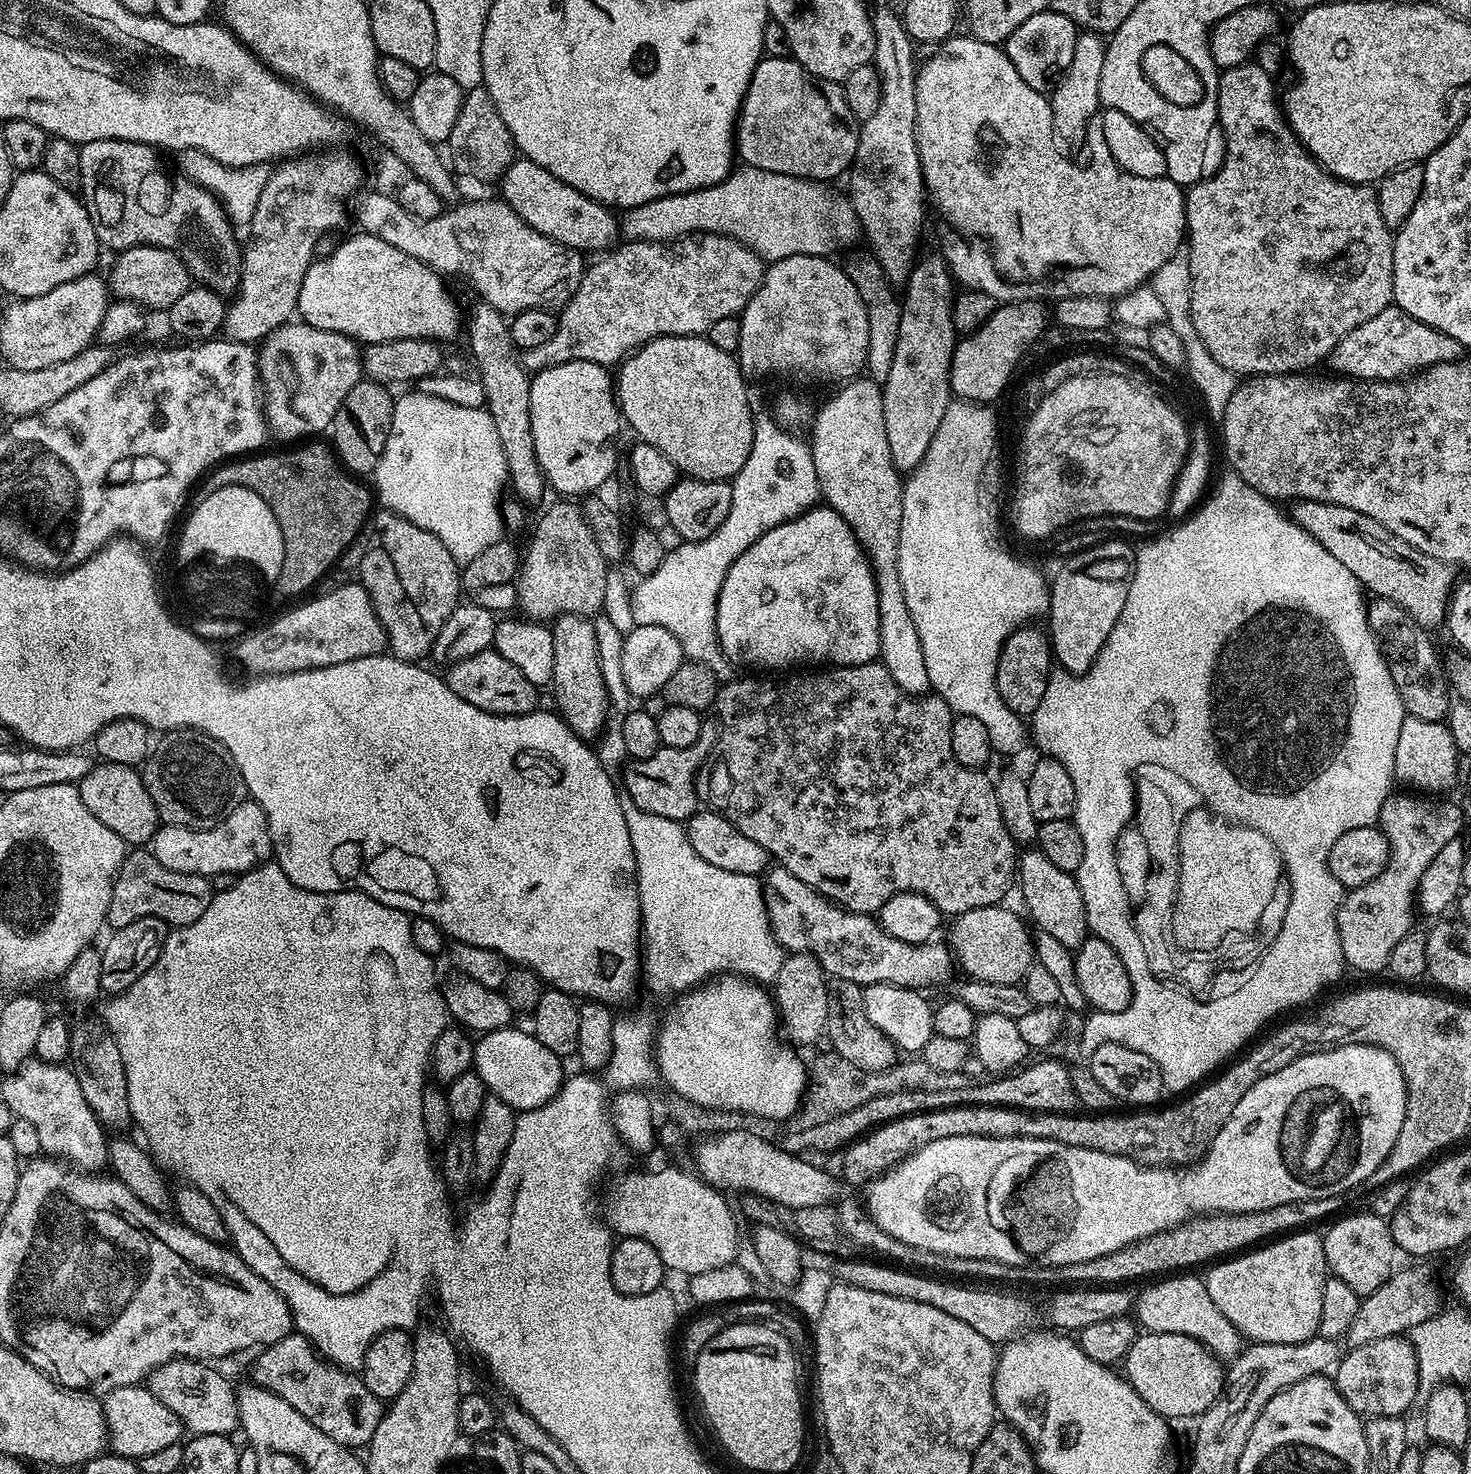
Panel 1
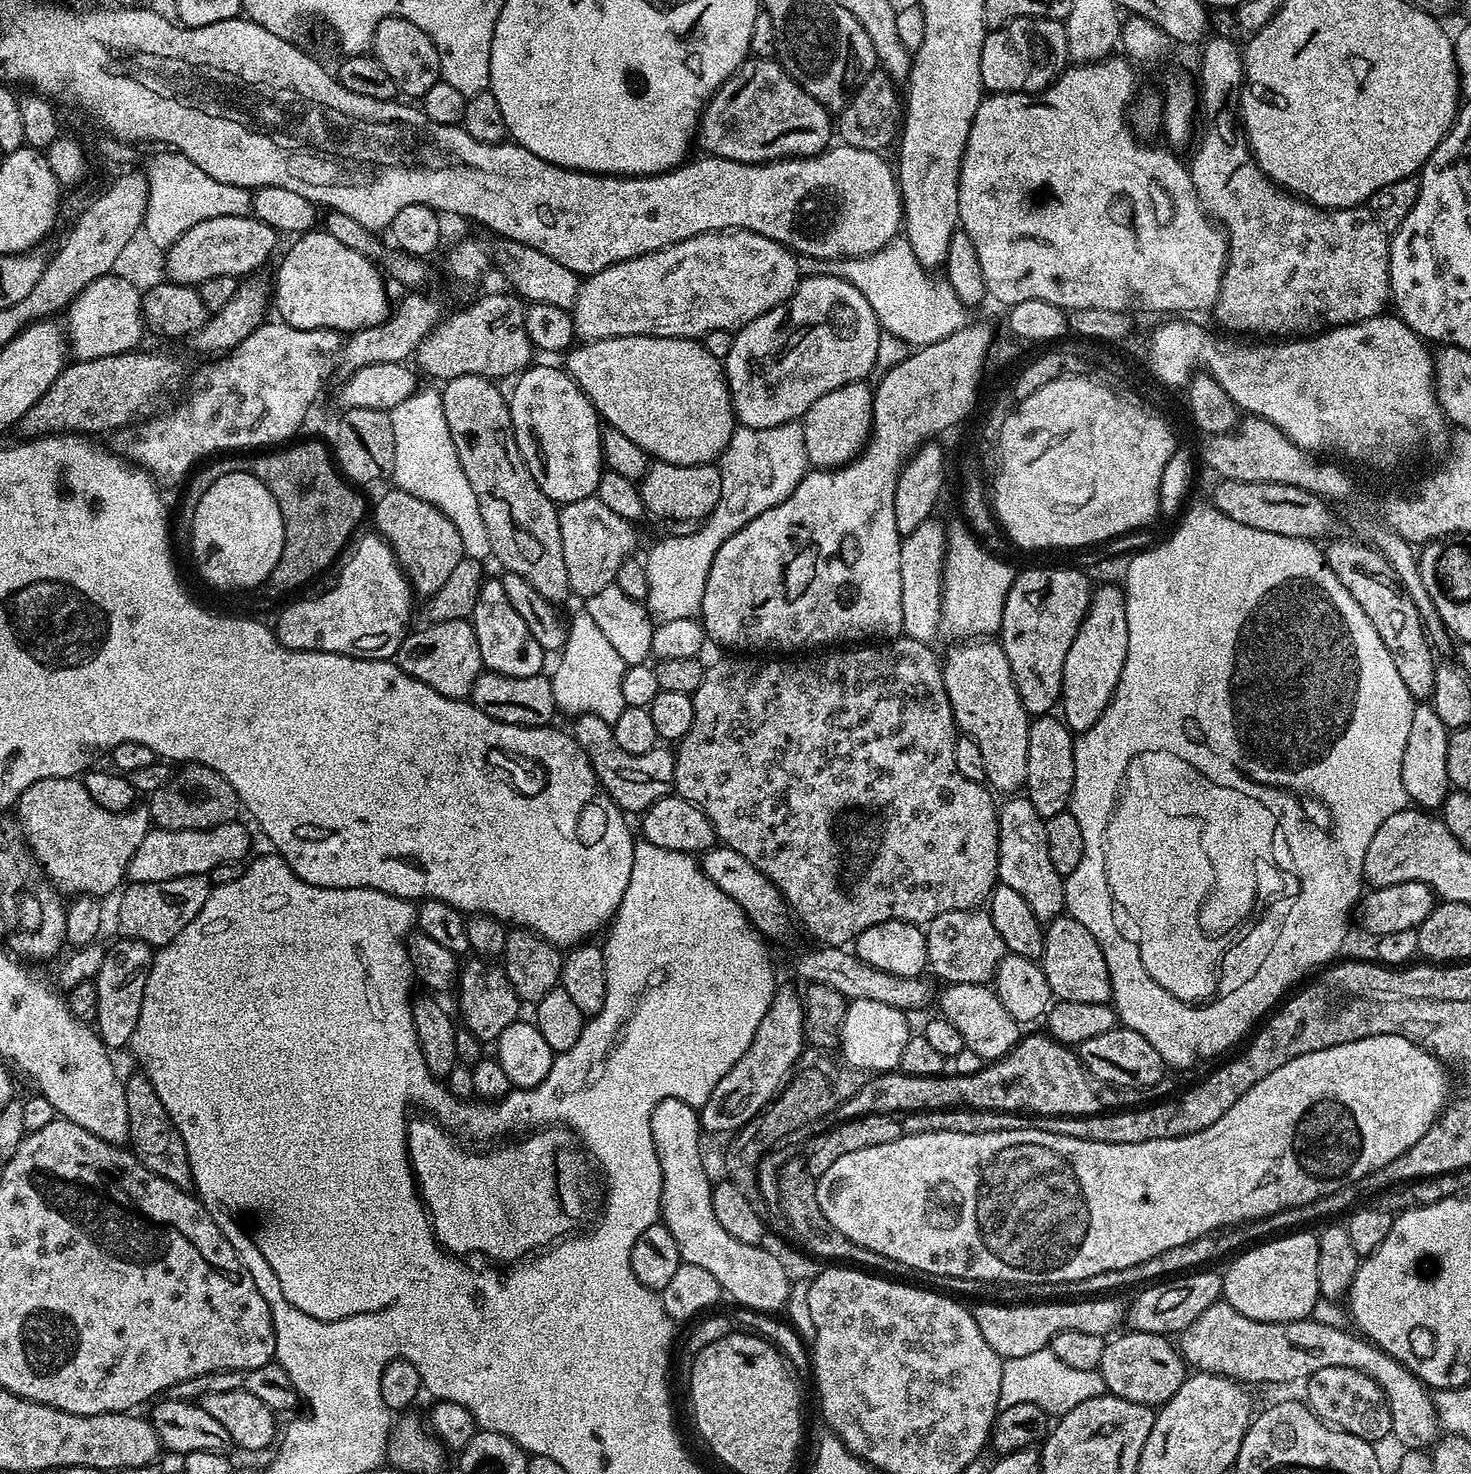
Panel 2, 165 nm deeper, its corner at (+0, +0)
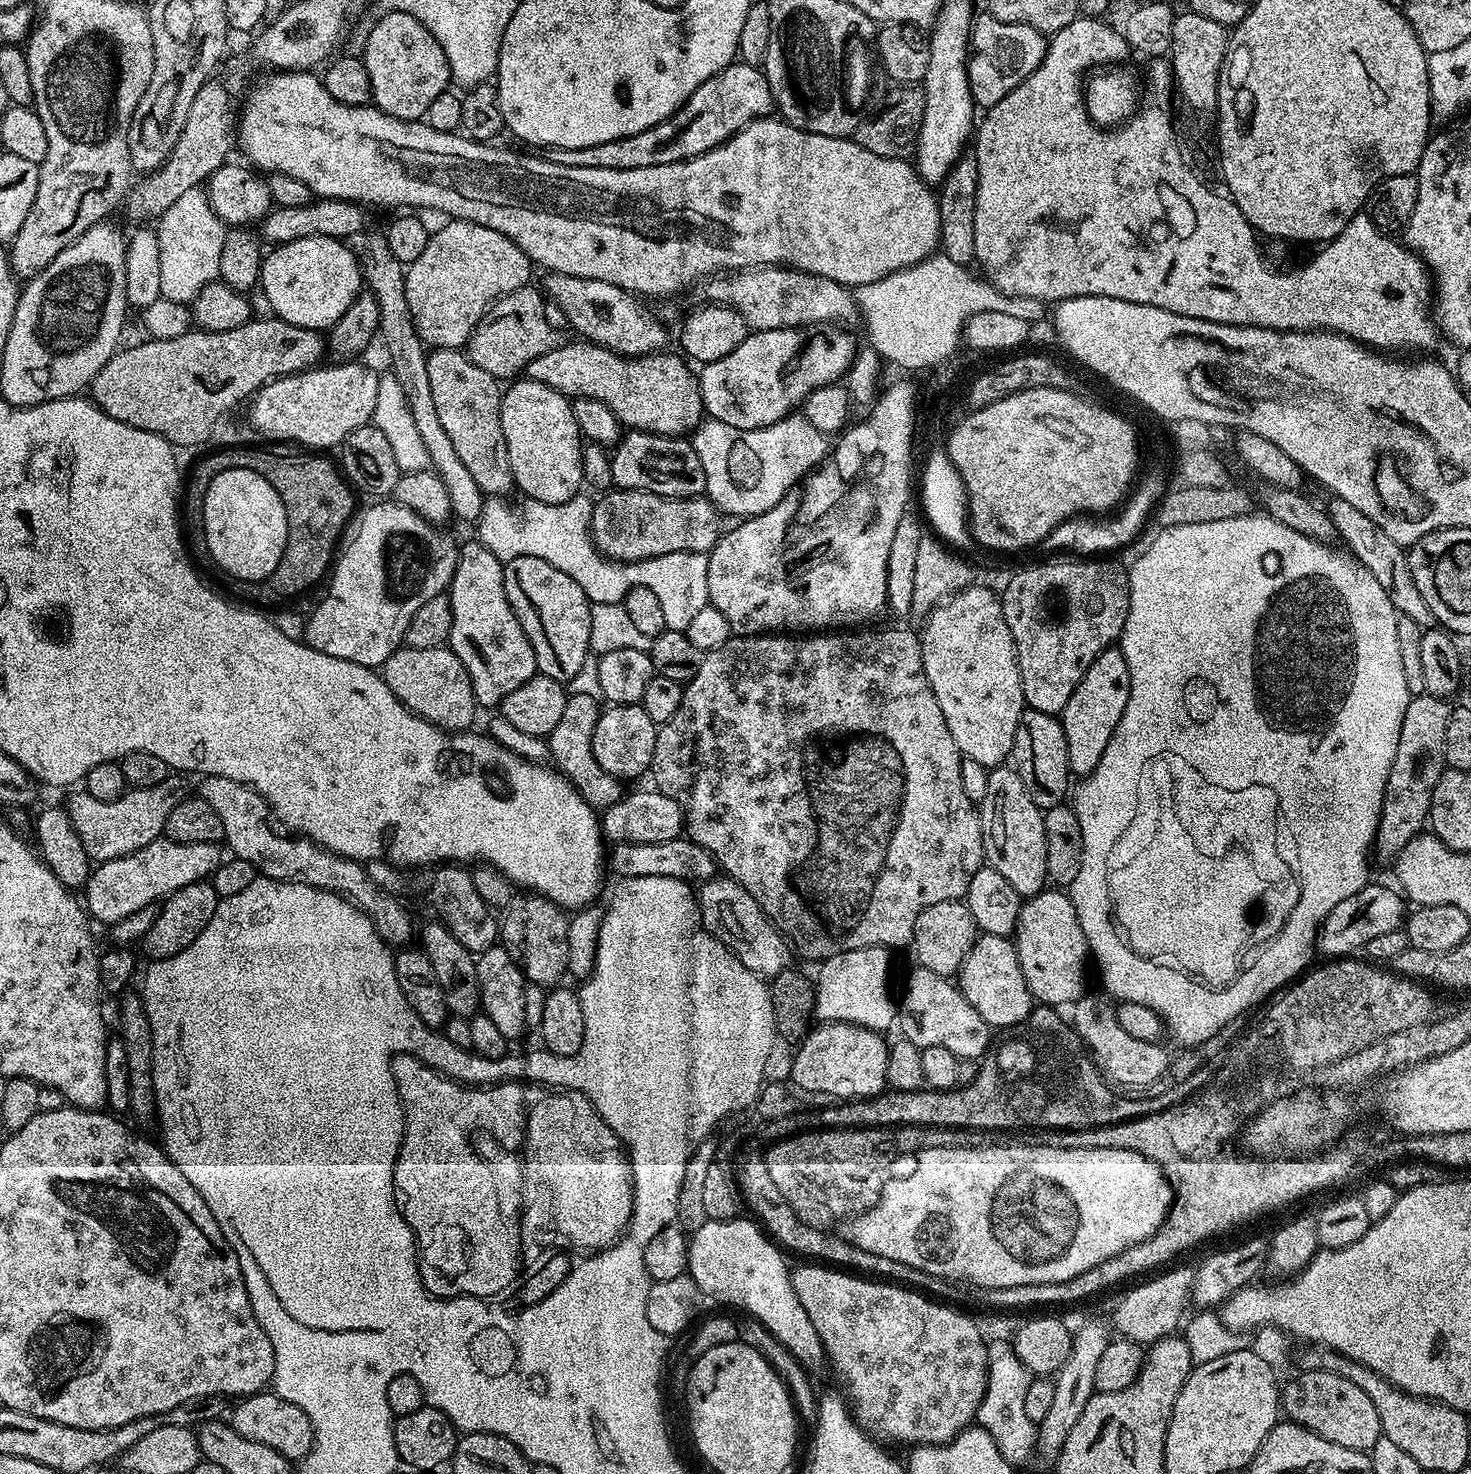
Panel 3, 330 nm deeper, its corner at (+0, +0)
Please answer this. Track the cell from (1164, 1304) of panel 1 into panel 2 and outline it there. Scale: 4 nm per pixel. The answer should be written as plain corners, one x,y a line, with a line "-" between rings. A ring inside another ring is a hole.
1223,1298
1216,1301
1214,1306
1202,1310
1190,1326
1178,1336
1178,1351
1189,1365
1193,1364
1196,1372
1210,1372
1219,1376
1228,1376
1245,1386
1252,1384
1292,1384
1295,1380
1307,1381
1308,1377
1318,1374
1318,1370
1326,1370
1326,1366
1346,1366
1352,1370
1362,1370
1366,1375
1374,1378
1384,1391
1384,1397
1390,1406
1393,1437
1404,1443
1405,1449
1427,1449
1436,1443
1442,1429
1440,1419
1436,1417
1436,1401
1428,1385
1423,1384
1400,1360
1395,1360
1377,1348
1371,1340
1355,1331
1343,1332
1334,1326
1322,1326
1313,1320
1304,1319
1288,1322
1264,1322
1246,1318
1238,1310
1230,1306

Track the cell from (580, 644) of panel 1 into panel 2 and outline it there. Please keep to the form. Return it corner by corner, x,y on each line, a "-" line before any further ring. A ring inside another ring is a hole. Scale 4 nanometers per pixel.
463,376
447,381
440,392
442,414
446,414
450,438
454,438
454,450
458,450
458,462
462,462
462,470
466,470
466,479
470,482
470,490
474,490
474,498
478,498
478,510
482,510
482,522
486,522
486,534
490,538
494,560
501,564
504,572
526,578
526,582
530,582
542,598
560,606
570,596
566,558
562,558
560,513
553,500
542,494
518,450
508,402
505,393
500,393
500,387
499,383
486,376

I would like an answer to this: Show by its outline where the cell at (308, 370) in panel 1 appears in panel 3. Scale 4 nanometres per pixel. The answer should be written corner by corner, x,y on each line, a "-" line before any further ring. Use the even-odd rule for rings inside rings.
449,219
444,222
440,229
433,231
429,235
426,242
426,250
422,250
422,255
419,258
414,258
414,262
407,265
404,273
404,293
406,294
406,302
410,306
410,314
412,321
416,327
416,332
420,335
420,339
424,341
429,349
434,348
455,348
463,349
468,343
468,339
472,336
472,332
478,326
478,322
484,317
484,313
489,307
496,303
501,296
509,296
514,290
525,287
529,283
528,280
532,276
534,265
522,249
514,242
510,242
510,238
506,238
506,234
498,234
498,230
490,230
490,226
478,226
478,222
470,222
469,220
454,220

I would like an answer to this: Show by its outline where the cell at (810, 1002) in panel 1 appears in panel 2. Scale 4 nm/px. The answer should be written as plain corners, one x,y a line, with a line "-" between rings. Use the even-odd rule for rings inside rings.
777,987
770,1010
766,1012
766,1018
762,1018
758,1034
754,1034
750,1050
746,1050
746,1054
742,1054
742,1058
734,1062
722,1082
714,1086
710,1098
698,1109
701,1124
699,1127
705,1133
708,1131
735,1134
747,1126
776,1099
780,1089
793,1075
794,1069
801,1063
799,1060
804,1052
804,1044
806,1045
806,1033
801,993
792,988

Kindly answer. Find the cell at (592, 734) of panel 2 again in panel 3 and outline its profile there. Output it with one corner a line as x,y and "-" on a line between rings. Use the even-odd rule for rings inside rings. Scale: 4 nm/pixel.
571,694
566,702
566,710
562,710
562,718
558,726
554,726
552,733
546,737
548,752
553,760
551,763
556,771
569,780
578,790
580,797
593,810
603,810
614,806
614,802
618,802
626,792
625,785
616,777
606,774
606,770
598,766
598,758
594,758
592,735
601,711
601,701
590,698
590,694

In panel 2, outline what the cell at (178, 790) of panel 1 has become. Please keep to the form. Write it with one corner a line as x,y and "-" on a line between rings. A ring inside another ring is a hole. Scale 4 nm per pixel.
191,762
177,767
161,789
153,792
146,807
151,823
166,830
202,830
237,819
242,805
234,786
210,766
-
180,768
180,769
179,769
-
150,801
150,802
148,802

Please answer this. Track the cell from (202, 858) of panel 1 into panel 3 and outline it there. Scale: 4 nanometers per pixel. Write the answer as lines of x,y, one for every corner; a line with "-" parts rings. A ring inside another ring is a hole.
161,838
122,858
97,863
82,889
86,911
93,921
101,920
105,926
117,924
129,914
142,910
142,906
163,901
182,886
207,881
212,871
220,865
220,848
219,843
174,842

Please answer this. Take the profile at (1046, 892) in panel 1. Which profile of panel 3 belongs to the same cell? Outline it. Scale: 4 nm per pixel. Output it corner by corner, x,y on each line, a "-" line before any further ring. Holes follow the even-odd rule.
1003,764
999,768
993,768
988,773
989,785
986,797
980,805
980,821
983,823
984,859
987,867
998,870
1014,890
1022,898
1037,896
1039,892
1045,891
1049,883
1048,871
1046,870
1046,830
1044,829
1043,809
1030,798
1029,792
1023,785
1015,767

